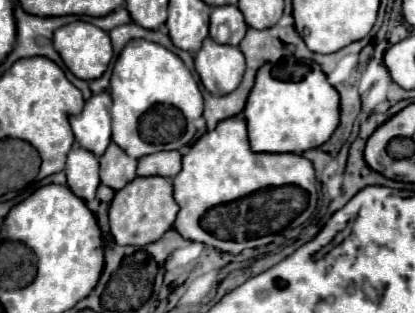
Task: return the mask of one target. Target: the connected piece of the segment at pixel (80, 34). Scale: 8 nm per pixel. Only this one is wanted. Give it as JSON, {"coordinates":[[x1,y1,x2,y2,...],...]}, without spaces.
{"coordinates":[[83,20,59,28,53,36,53,44,65,66,87,82,99,78,113,58,109,34]]}

